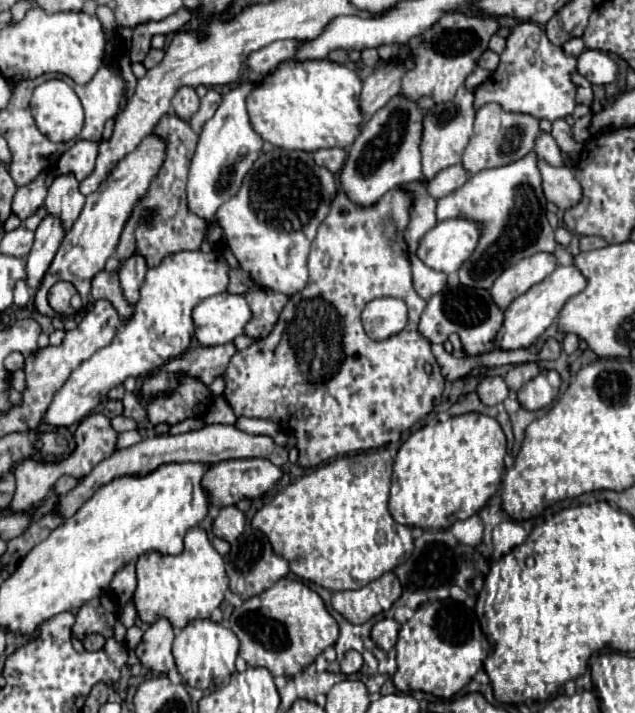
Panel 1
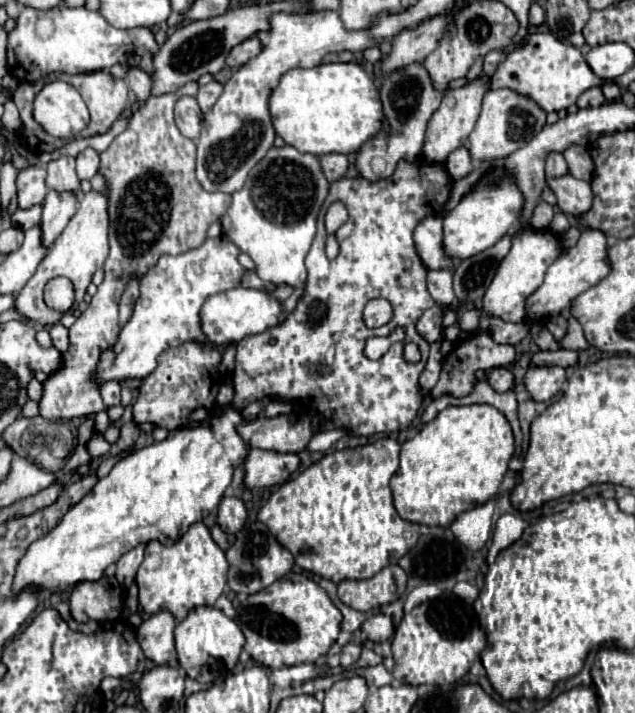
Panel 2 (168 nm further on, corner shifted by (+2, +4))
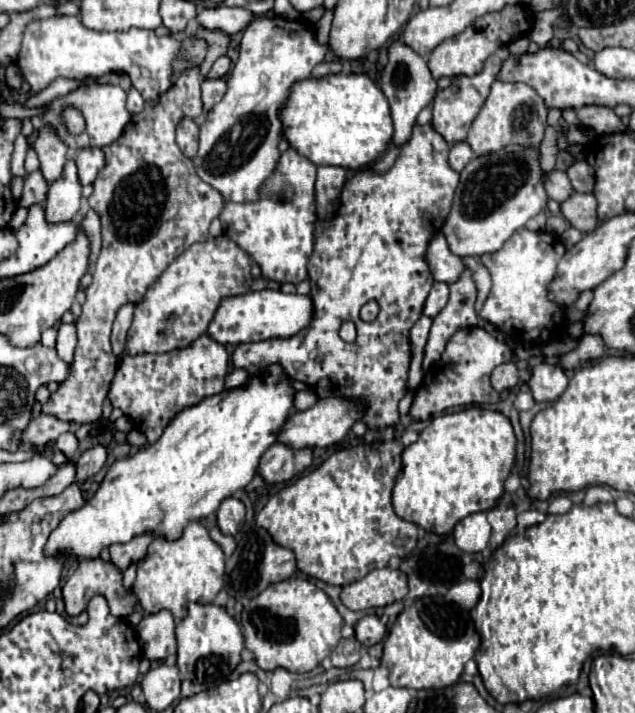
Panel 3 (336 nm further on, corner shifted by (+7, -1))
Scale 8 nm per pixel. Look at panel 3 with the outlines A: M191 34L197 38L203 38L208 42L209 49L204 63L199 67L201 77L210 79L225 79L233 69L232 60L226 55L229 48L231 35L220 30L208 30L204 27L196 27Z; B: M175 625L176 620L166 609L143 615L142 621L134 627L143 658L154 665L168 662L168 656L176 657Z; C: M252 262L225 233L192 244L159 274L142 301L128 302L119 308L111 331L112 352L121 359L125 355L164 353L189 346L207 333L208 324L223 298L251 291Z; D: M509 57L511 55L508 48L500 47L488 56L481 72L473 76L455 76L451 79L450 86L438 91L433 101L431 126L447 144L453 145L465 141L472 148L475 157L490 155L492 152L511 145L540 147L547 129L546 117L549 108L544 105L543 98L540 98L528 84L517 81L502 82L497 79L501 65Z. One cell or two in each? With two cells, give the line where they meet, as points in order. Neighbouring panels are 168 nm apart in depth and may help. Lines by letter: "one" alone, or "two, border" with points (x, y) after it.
A: two, border (225, 55), (221, 55), (213, 63), (207, 72), (207, 76)
B: one
C: two, border (135, 303), (131, 324), (127, 329), (124, 342), (125, 354)
D: two, border (496, 78), (491, 83), (481, 108), (467, 129), (465, 141)

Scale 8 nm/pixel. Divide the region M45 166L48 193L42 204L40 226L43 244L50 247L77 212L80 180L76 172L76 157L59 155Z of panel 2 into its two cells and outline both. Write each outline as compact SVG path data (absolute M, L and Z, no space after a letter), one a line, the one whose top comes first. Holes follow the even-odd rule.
M59 155L58 158L45 164L48 190L54 189L57 192L73 190L79 192L80 180L76 172L76 157Z
M48 190L42 204L42 216L40 226L42 229L41 239L45 246L53 246L55 239L67 227L67 224L77 212L80 201L80 193L73 190L57 192Z

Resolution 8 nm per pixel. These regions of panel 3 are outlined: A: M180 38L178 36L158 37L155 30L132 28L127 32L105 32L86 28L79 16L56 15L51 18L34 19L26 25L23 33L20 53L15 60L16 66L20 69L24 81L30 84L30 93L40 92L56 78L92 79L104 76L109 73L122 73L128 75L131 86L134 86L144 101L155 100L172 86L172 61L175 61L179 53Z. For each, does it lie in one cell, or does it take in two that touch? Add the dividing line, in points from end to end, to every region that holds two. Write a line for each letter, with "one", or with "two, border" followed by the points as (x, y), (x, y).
A: one

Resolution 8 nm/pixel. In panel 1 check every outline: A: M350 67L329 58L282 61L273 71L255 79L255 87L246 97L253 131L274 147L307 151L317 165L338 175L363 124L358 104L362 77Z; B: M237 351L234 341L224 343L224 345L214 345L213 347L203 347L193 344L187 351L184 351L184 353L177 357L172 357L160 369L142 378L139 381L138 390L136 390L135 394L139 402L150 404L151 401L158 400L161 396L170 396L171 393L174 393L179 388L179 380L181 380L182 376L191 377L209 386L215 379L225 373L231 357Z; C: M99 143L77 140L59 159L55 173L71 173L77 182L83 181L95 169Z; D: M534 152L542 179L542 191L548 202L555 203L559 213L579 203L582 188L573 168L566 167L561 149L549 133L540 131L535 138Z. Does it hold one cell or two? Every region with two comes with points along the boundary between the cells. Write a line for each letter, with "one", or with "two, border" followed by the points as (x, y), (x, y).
A: two, border (347, 150), (339, 146), (331, 146), (318, 148), (312, 154)
B: one
C: one
D: two, border (538, 159), (541, 158), (554, 165), (563, 164)

